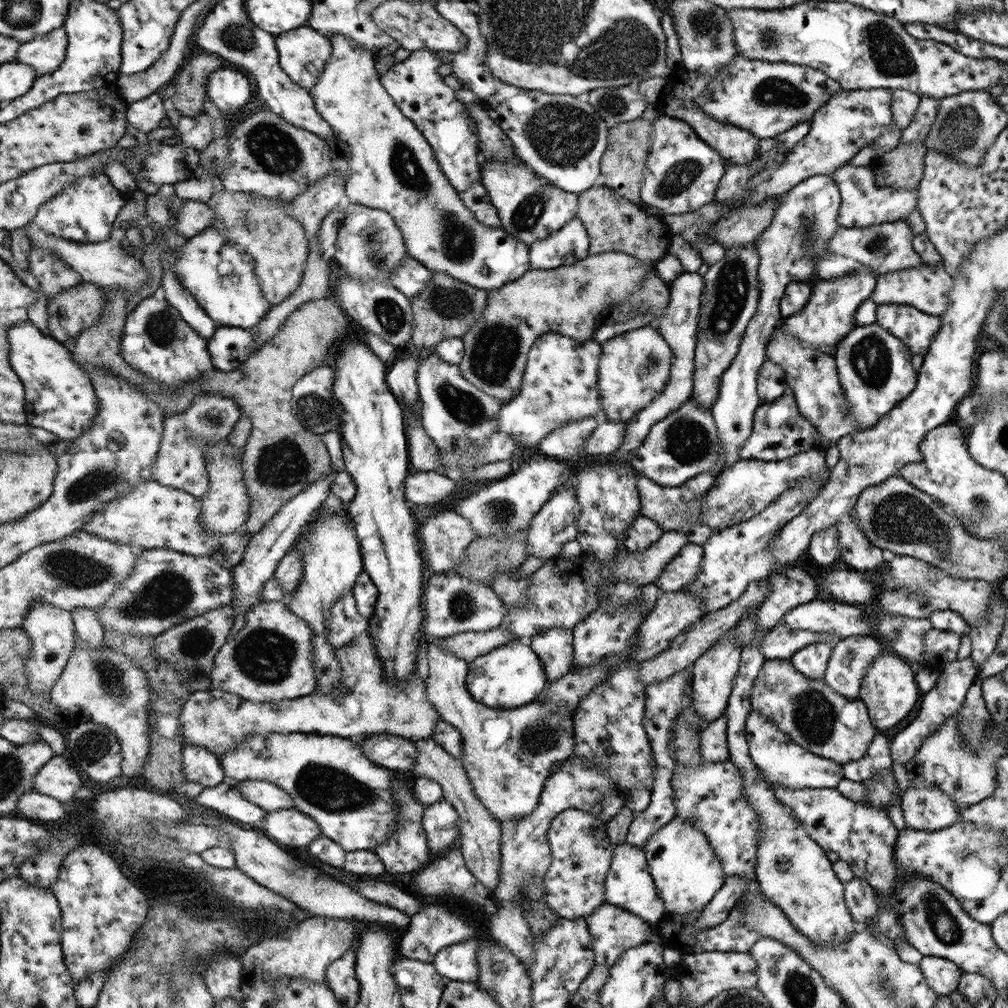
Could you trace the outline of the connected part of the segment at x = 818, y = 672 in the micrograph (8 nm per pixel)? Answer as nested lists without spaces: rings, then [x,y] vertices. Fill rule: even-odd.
[[[826,642],[812,643],[799,648],[790,662],[803,676],[812,679],[823,678],[832,654],[833,645]]]

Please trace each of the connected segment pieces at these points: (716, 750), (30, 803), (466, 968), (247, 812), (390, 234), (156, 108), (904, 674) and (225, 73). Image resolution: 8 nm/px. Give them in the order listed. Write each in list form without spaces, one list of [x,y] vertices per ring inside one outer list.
[[[720,715],[715,722],[709,723],[703,730],[702,757],[708,762],[728,762],[727,715]]]
[[[32,790],[18,799],[16,813],[40,822],[57,824],[60,818],[66,816],[62,803],[57,798]]]
[[[474,937],[463,943],[443,948],[432,961],[440,976],[458,982],[476,983],[479,979],[478,952],[480,941]]]
[[[222,781],[215,787],[203,787],[203,791],[194,797],[198,806],[216,810],[218,814],[228,816],[240,824],[260,824],[267,816],[267,811],[236,789],[232,782]]]
[[[351,203],[346,212],[335,242],[333,264],[344,268],[348,276],[368,280],[371,285],[381,280],[389,281],[395,270],[410,256],[399,225],[391,213],[360,203]]]
[[[154,93],[142,100],[129,103],[127,120],[140,132],[150,133],[160,127],[160,123],[167,117],[163,105],[163,97]]]
[[[882,653],[880,657],[868,665],[865,678],[862,679],[859,690],[859,699],[867,706],[872,724],[879,731],[893,728],[910,714],[911,708],[918,702],[922,693],[917,687],[914,670],[911,663],[896,656],[894,653]]]
[[[230,65],[224,66],[208,77],[206,94],[223,113],[240,109],[252,96],[248,79],[246,74],[240,74],[240,69],[230,70]]]

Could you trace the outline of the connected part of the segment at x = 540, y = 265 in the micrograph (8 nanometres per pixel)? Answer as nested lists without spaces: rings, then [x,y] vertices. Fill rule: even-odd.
[[[578,218],[530,246],[532,268],[550,270],[575,264],[588,258],[589,236],[582,221]]]

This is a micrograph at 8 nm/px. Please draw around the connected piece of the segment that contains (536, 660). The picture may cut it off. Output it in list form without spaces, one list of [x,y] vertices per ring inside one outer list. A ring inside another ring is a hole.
[[[510,641],[508,644],[495,648],[488,655],[472,660],[469,666],[470,671],[466,681],[471,696],[490,708],[513,709],[522,707],[538,699],[549,686],[547,670],[544,670],[539,654],[534,652],[527,641]]]

